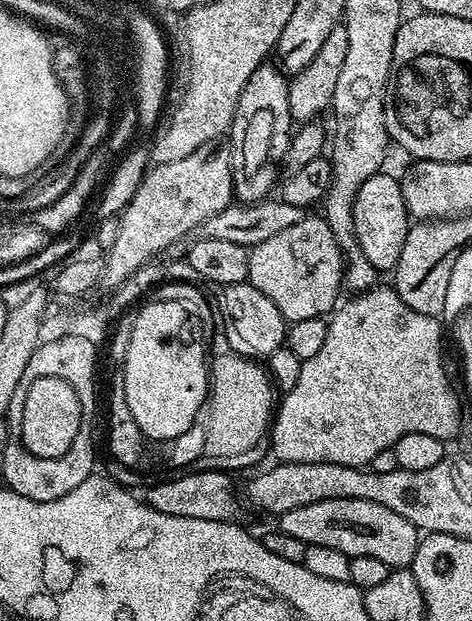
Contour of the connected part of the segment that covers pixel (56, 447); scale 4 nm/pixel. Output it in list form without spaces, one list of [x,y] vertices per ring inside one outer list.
[[[35,377],[22,402],[21,442],[24,449],[38,458],[63,459],[67,451],[71,451],[76,442],[86,435],[88,420],[82,405],[82,394],[67,378]]]

